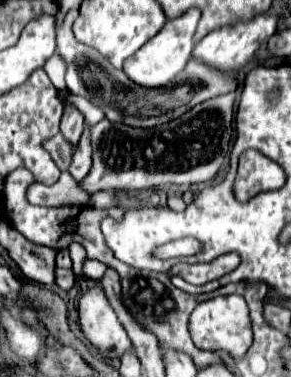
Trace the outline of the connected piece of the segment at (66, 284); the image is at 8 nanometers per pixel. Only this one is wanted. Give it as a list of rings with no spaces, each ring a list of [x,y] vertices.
[[[56,268],[56,284],[62,290],[70,290],[76,284],[76,274],[72,270],[66,270],[66,268]]]

